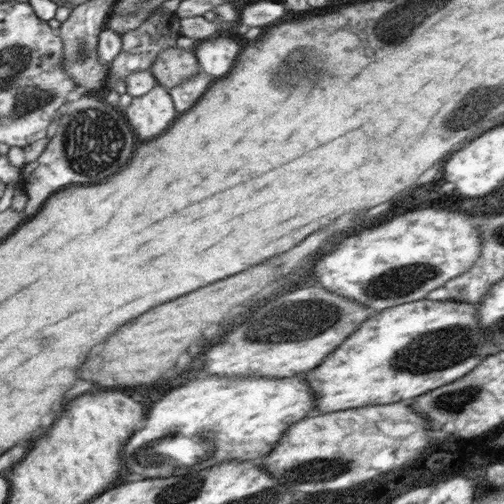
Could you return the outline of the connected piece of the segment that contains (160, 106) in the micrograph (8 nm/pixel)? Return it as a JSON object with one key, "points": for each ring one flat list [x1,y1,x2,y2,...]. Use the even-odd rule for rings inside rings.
{"points":[[158,83,149,92,132,97,130,104,123,110,129,126,143,140,159,136,175,118,171,97]]}

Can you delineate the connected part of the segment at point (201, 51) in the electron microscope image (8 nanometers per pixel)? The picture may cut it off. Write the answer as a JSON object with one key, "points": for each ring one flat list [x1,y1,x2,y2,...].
{"points":[[211,36,207,41,197,42,193,53,196,55,199,71,206,72,213,80,227,76,237,54,239,44,223,36]]}

